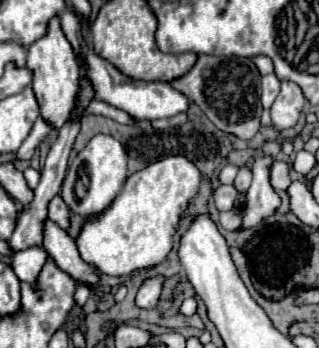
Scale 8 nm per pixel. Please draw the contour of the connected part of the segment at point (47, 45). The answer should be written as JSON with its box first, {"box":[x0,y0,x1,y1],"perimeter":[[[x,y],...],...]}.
{"box":[27,17,77,129],"perimeter":[[[53,17],[49,21],[47,33],[27,47],[27,67],[33,69],[33,91],[39,101],[39,109],[43,117],[53,121],[53,127],[59,129],[69,117],[69,105],[73,105],[73,93],[77,93],[77,53],[67,41],[61,21]]]}

